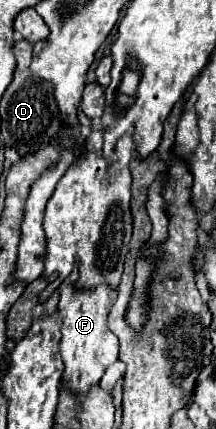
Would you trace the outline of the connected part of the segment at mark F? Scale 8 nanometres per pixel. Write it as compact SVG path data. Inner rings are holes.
M74 267L72 275L62 281L58 287L60 301L58 301L58 313L62 317L62 339L60 339L60 353L62 361L66 365L62 375L62 385L70 389L74 395L88 393L90 387L98 385L104 369L118 359L118 337L108 327L108 313L110 305L116 301L116 289L110 287L96 287L94 291L78 291L74 287L74 281L78 277L78 269Z

